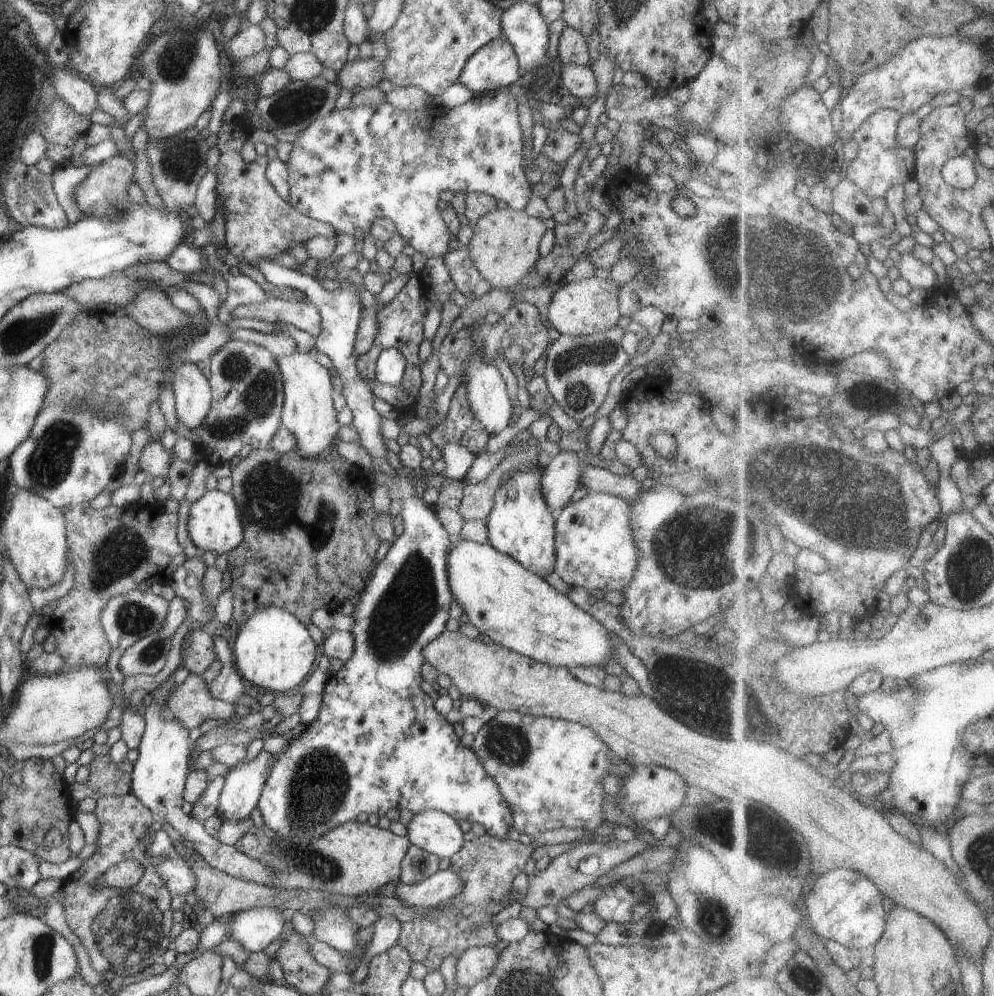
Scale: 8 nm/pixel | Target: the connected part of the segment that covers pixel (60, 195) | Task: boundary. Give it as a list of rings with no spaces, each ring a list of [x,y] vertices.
[[[68,165],[66,167],[56,166],[51,174],[51,185],[56,193],[56,198],[60,206],[64,209],[68,222],[76,224],[80,221],[80,209],[77,207],[74,191],[76,186],[88,176],[88,173],[95,166],[74,167]]]

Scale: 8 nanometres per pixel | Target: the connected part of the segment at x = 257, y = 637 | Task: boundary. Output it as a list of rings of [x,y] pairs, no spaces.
[[[275,606],[259,608],[238,627],[231,647],[241,678],[267,691],[290,693],[310,674],[316,660],[316,643],[307,626],[291,612]]]

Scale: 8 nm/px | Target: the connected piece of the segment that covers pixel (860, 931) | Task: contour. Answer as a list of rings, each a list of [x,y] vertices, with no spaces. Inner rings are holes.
[[[836,869],[822,875],[813,886],[806,898],[807,908],[810,911],[807,916],[809,926],[816,929],[827,941],[835,940],[853,949],[870,948],[877,946],[887,931],[891,912],[886,910],[884,904],[885,894],[881,888],[866,873],[852,869]]]

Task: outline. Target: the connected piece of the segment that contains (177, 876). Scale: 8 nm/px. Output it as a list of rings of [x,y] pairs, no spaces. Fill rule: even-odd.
[[[182,858],[163,860],[158,866],[158,874],[162,877],[166,888],[172,896],[186,896],[197,885],[196,875],[190,865]]]

